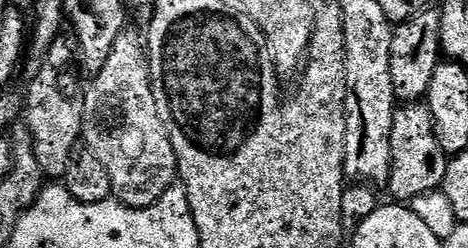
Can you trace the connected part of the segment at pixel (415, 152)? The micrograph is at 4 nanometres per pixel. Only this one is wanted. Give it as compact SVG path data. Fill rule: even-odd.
M417 101L397 106L390 133L390 149L392 150L392 172L388 178L386 190L396 198L393 200L408 205L413 199L439 192L443 188L450 156L444 152L442 145L438 145L434 117L423 102Z

